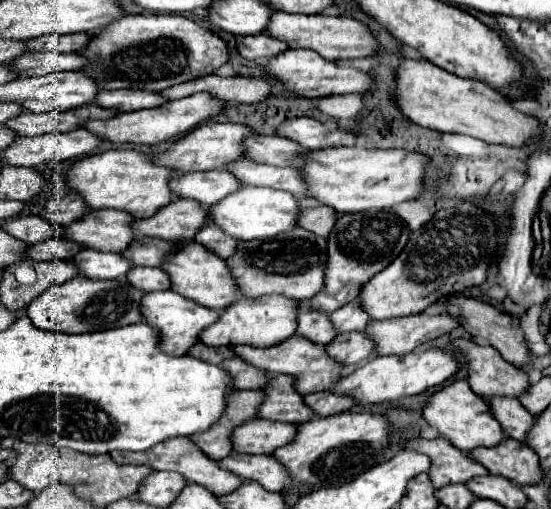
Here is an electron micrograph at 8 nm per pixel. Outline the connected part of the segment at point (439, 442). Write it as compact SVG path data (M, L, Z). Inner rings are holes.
M407 439L403 449L425 453L431 459L429 479L435 489L451 483L467 483L477 475L487 475L487 469L473 461L467 453L459 451L445 439Z

